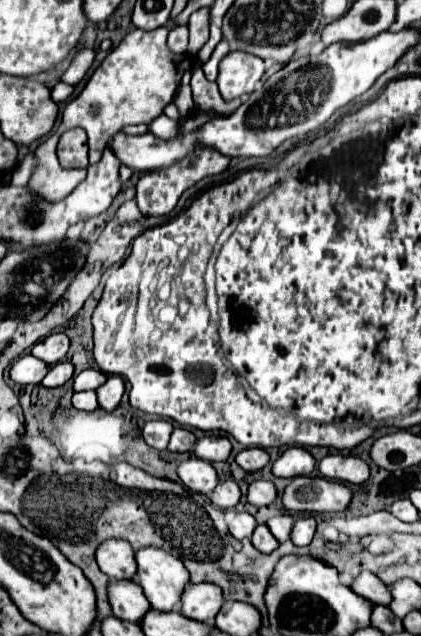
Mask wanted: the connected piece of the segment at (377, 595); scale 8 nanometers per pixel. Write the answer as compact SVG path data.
M360 572L352 586L350 586L358 596L370 600L372 604L384 604L388 606L390 604L390 590L386 588L386 584L372 572Z

